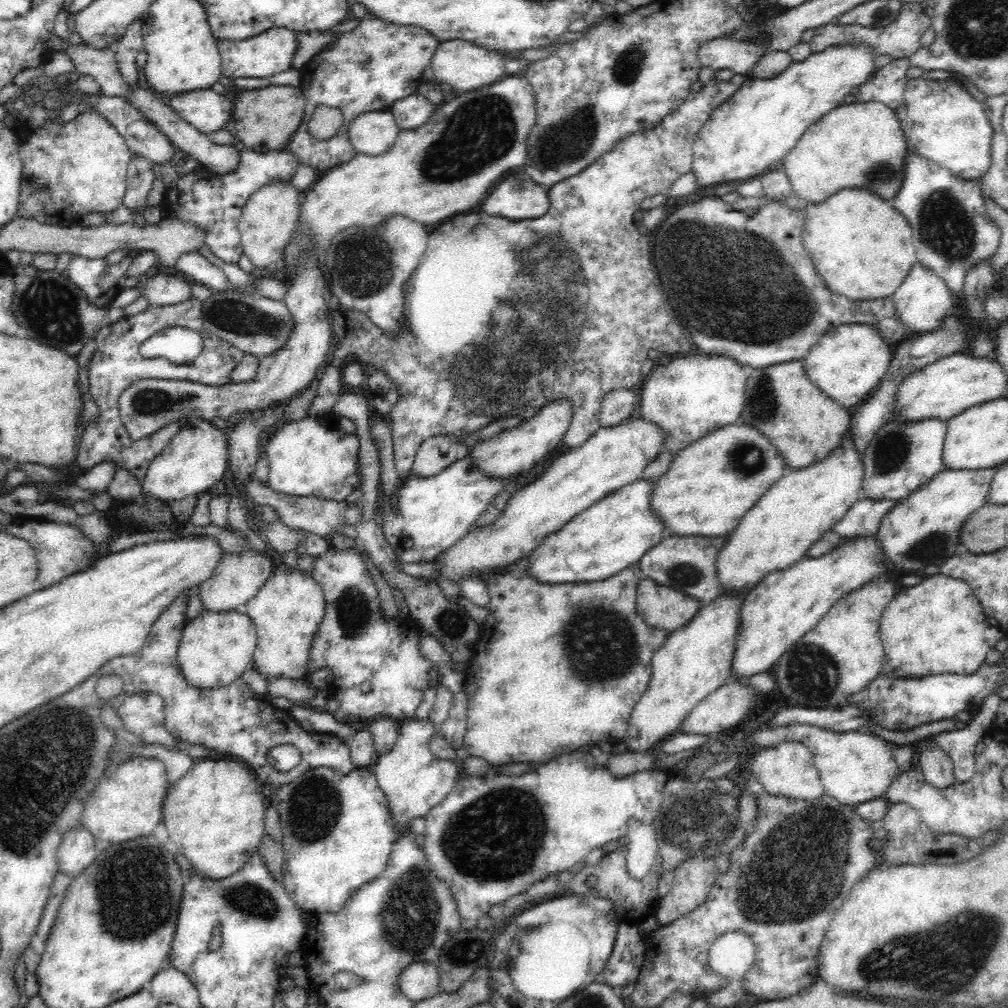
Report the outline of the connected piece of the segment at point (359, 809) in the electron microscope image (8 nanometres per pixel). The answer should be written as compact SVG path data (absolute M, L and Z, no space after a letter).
M369 766L362 768L353 768L350 774L340 775L330 767L318 767L306 770L298 778L295 778L290 784L279 786L275 790L275 805L279 812L280 822L283 828L283 853L284 853L284 882L286 893L292 898L297 907L306 909L310 913L336 913L342 910L346 901L368 882L376 879L378 875L386 868L391 855L393 842L401 837L401 828L393 819L391 808L389 808L388 799L384 791L379 787L375 772Z

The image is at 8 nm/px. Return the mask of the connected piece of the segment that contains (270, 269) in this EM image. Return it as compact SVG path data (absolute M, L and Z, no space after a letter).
M270 180L258 190L254 190L251 198L242 207L238 228L241 234L243 252L250 258L256 271L263 276L279 277L282 268L284 246L288 244L296 220L298 220L299 204L303 191L291 185L289 180Z

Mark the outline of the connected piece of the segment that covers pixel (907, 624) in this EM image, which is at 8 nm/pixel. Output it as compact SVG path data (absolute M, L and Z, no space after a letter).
M943 574L922 578L920 584L904 588L896 598L886 605L880 617L879 633L884 644L884 672L890 678L922 678L928 674L972 674L984 662L990 648L996 648L1007 639L999 627L986 622L987 614L982 610L974 591L963 580L948 578Z

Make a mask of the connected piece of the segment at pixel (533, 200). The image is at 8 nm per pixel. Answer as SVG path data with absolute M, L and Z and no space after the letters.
M520 170L500 179L482 201L482 210L486 214L504 216L510 220L538 218L550 206L546 192L547 188L534 182L526 172Z

